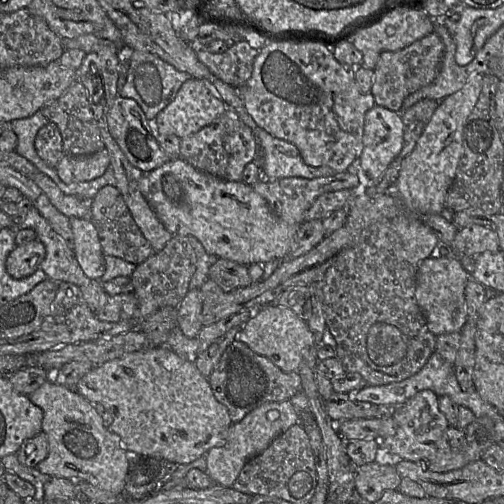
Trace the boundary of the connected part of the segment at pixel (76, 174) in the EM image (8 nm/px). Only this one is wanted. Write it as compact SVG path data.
M103 148L91 155L63 155L56 166L60 180L65 184L94 180L102 176L110 164L107 150Z

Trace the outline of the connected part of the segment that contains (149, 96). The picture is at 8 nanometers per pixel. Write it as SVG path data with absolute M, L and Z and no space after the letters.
M134 50L127 63L120 61L117 96L134 100L149 123L155 120L156 115L173 101L182 84L190 78L188 73L176 70L158 56Z

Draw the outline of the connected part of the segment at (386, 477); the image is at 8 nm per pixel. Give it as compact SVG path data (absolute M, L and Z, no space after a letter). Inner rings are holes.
M374 461L355 469L355 491L372 503L387 490L397 490L402 477L394 466L379 465Z

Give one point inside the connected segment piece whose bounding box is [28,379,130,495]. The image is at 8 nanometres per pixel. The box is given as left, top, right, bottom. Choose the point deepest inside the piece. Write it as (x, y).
(80, 447)

